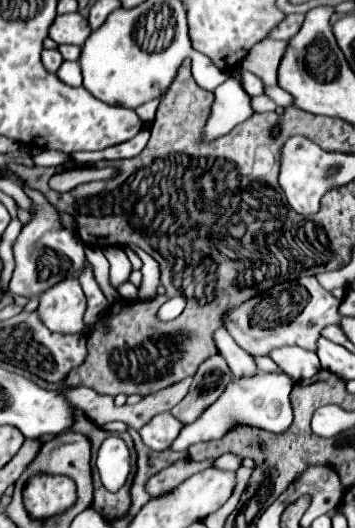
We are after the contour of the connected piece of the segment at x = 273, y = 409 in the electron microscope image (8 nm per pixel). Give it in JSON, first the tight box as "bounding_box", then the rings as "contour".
{"bounding_box":[171,373,293,451],"contour":[[[259,373],[255,377],[233,381],[231,385],[227,385],[223,395],[211,407],[203,411],[203,415],[195,423],[189,423],[185,425],[185,429],[181,429],[171,449],[185,451],[191,445],[201,443],[201,441],[223,439],[229,431],[241,425],[265,429],[271,433],[287,431],[287,425],[293,423],[293,409],[289,401],[291,387],[293,387],[293,381],[289,381],[289,377],[285,377],[283,373]]]}

